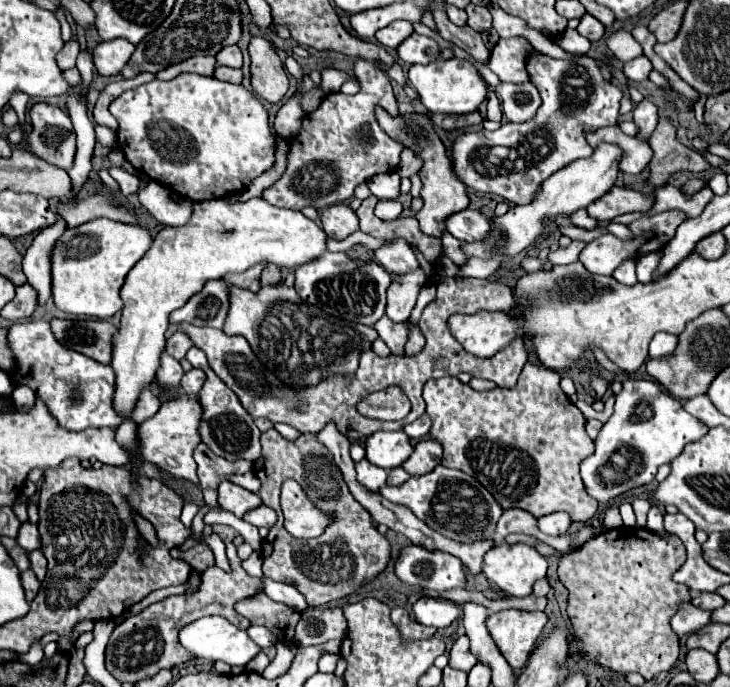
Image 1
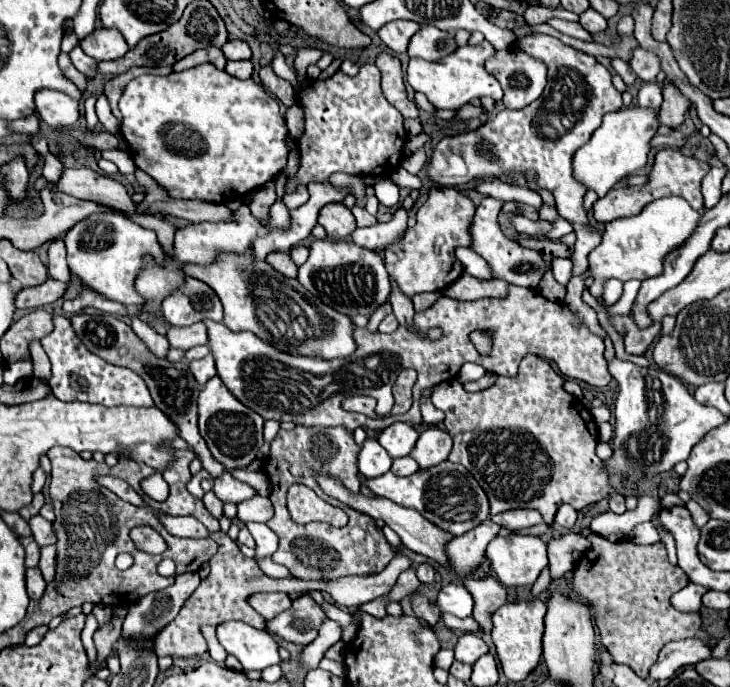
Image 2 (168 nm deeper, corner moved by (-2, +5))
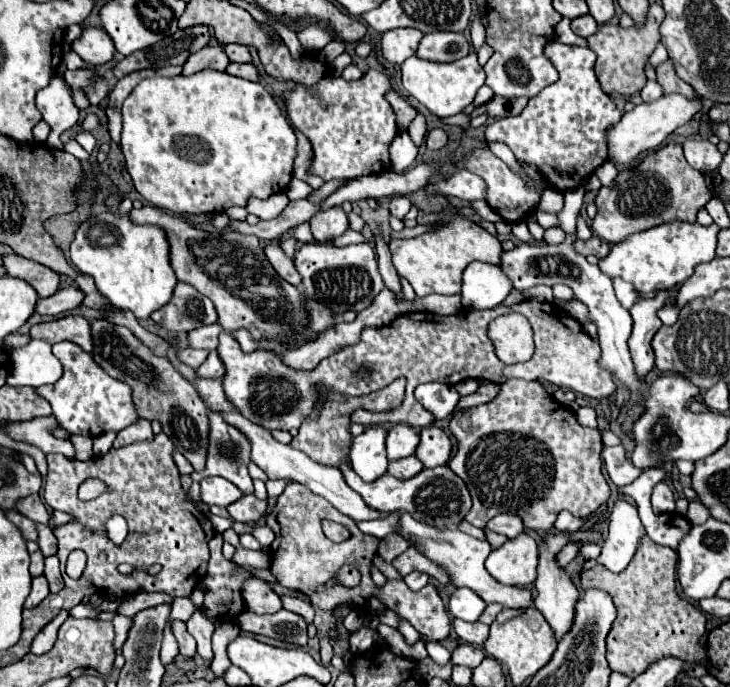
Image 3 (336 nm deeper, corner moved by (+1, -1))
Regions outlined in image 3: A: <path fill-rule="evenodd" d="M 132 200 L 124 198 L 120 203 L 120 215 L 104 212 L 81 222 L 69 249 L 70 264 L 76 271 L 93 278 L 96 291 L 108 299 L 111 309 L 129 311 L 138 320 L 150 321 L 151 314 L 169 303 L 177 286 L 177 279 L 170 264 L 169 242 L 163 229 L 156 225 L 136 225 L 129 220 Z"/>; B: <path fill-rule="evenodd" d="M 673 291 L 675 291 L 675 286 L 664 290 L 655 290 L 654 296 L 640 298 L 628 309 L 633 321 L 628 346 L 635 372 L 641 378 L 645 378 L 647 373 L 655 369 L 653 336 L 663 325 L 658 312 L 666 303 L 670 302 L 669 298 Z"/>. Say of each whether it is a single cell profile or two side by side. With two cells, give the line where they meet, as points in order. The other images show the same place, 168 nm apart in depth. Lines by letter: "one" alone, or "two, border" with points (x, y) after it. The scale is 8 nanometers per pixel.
A: one
B: one

